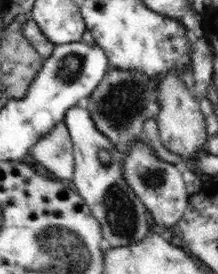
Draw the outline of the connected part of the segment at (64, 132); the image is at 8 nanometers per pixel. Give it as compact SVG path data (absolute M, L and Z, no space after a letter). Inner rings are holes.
M60 120L48 134L42 136L29 151L32 160L62 181L72 181L75 159L68 127Z

